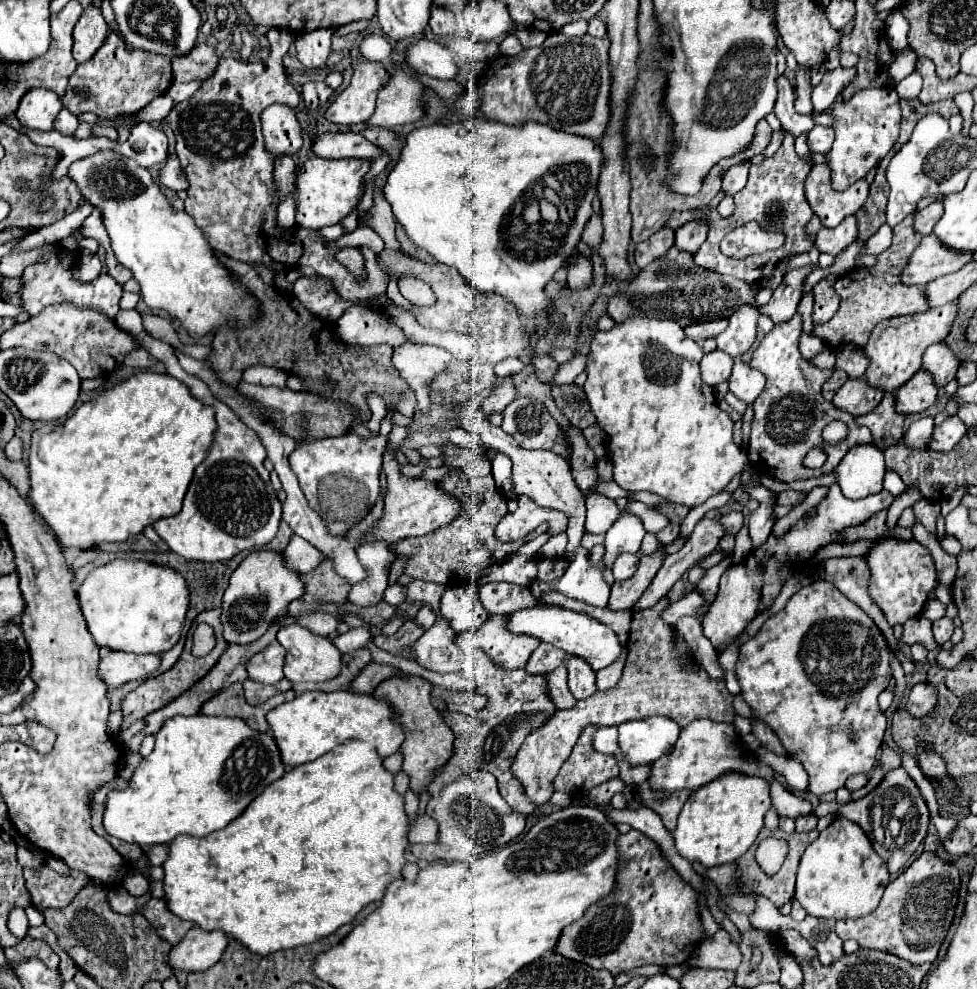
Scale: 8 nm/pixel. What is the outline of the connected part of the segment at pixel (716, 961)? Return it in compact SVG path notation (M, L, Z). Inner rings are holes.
M723 928L714 934L714 938L702 942L688 958L688 964L696 968L722 968L732 972L741 962L742 954L738 946L733 943L732 938Z

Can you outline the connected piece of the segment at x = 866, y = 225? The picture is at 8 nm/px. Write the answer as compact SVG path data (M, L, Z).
M882 160L876 168L876 178L870 184L870 194L866 204L858 210L858 240L870 238L884 222L886 222L886 202L888 202L888 182L886 182L886 166L888 162Z

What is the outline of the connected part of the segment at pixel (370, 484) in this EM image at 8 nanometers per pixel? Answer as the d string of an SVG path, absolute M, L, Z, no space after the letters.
M386 406L386 415L380 422L380 434L374 438L362 438L356 434L342 434L334 438L322 438L302 442L290 454L290 468L298 476L300 488L306 494L310 506L322 516L332 534L344 534L358 524L380 494L380 468L386 450L386 438L392 430L394 410Z

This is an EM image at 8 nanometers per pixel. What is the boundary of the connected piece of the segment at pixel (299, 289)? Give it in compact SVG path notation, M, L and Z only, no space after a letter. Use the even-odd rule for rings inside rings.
M320 276L316 279L301 277L293 283L293 296L296 296L306 310L310 310L314 316L336 322L348 306L352 306L348 300L342 300L328 278Z

